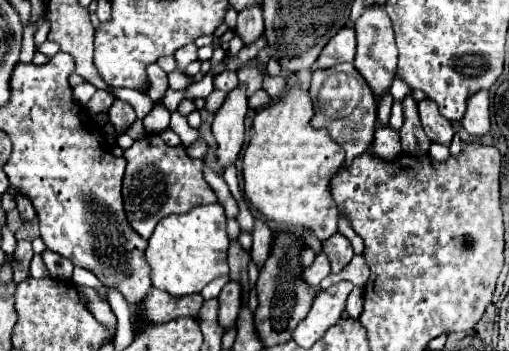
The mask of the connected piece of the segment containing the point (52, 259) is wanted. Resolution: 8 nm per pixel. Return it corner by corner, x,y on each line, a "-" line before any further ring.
44,251
41,256
46,265
46,269
48,269
48,275
52,279
62,279
62,281
72,279
74,265
68,259
64,259
64,257
60,257
60,255
52,253
52,251

